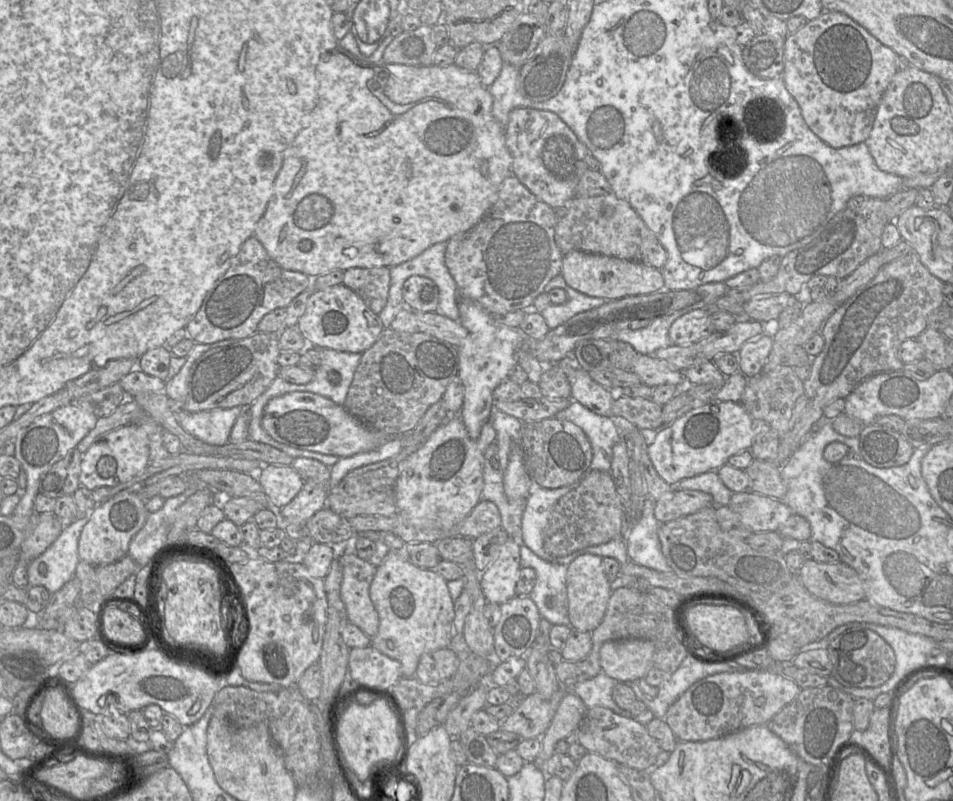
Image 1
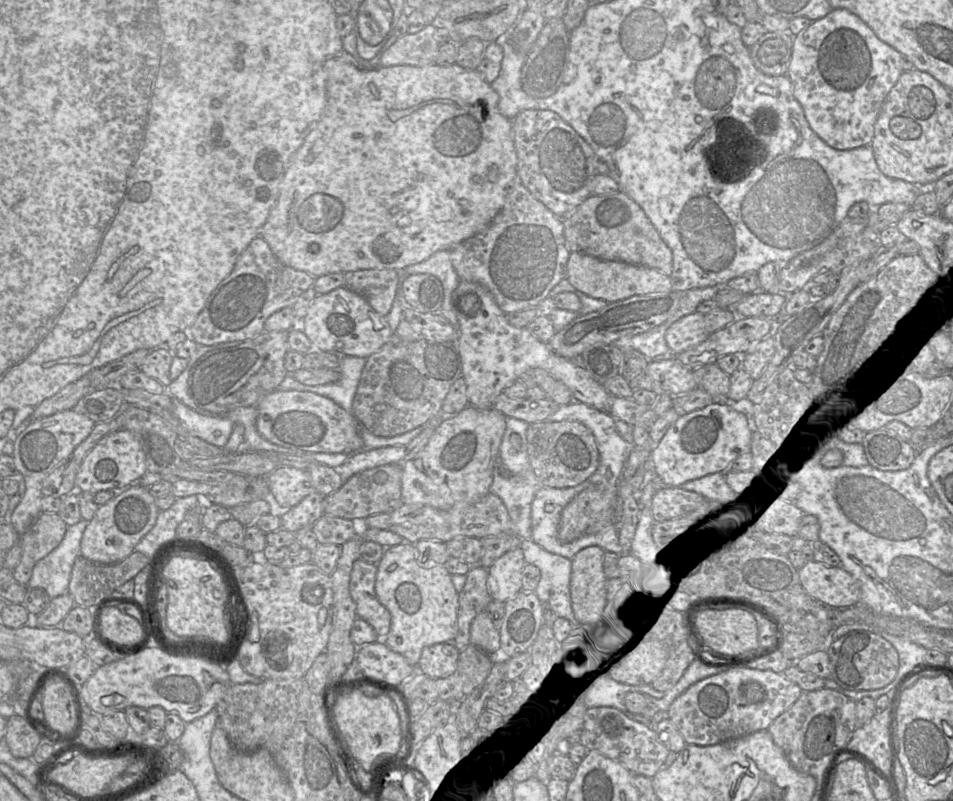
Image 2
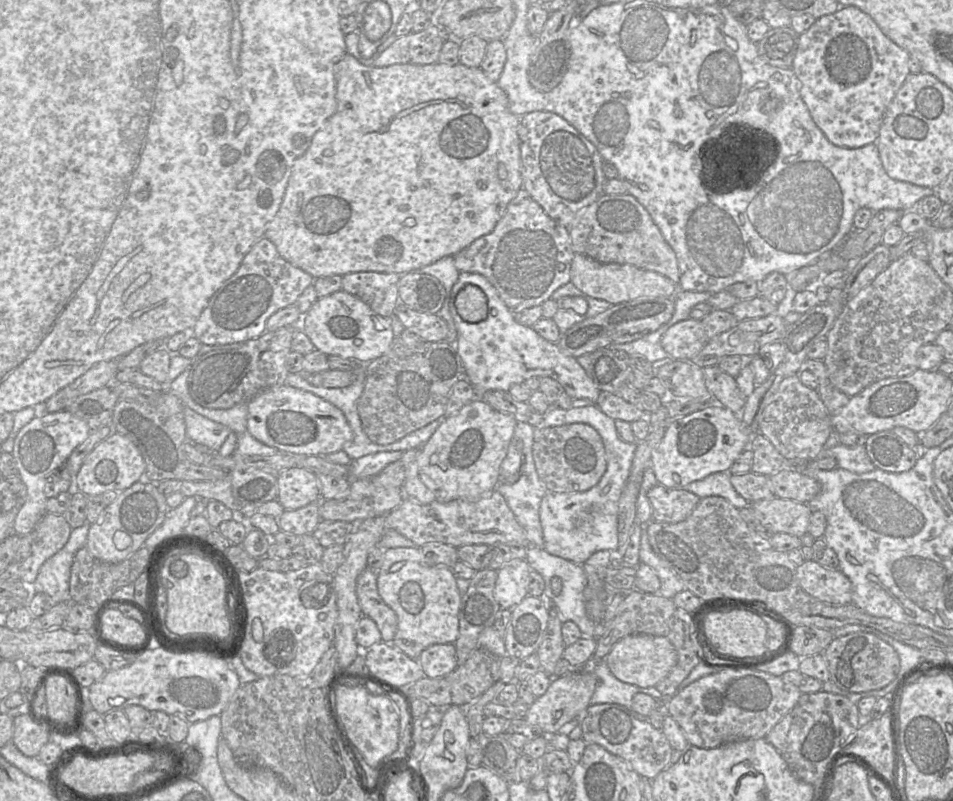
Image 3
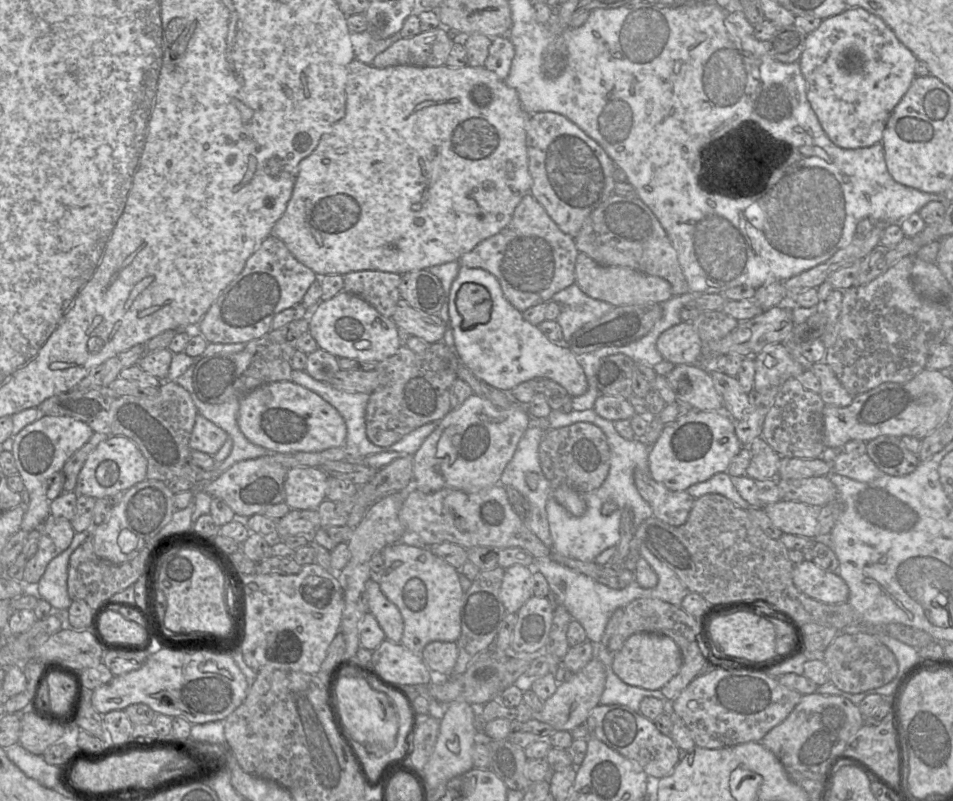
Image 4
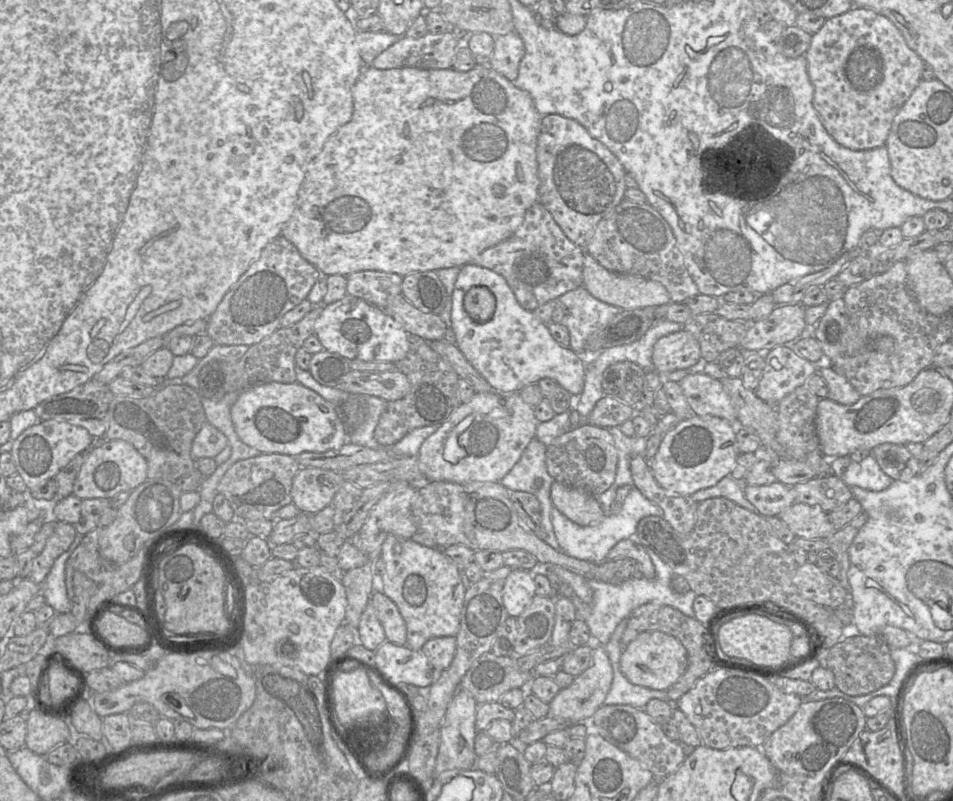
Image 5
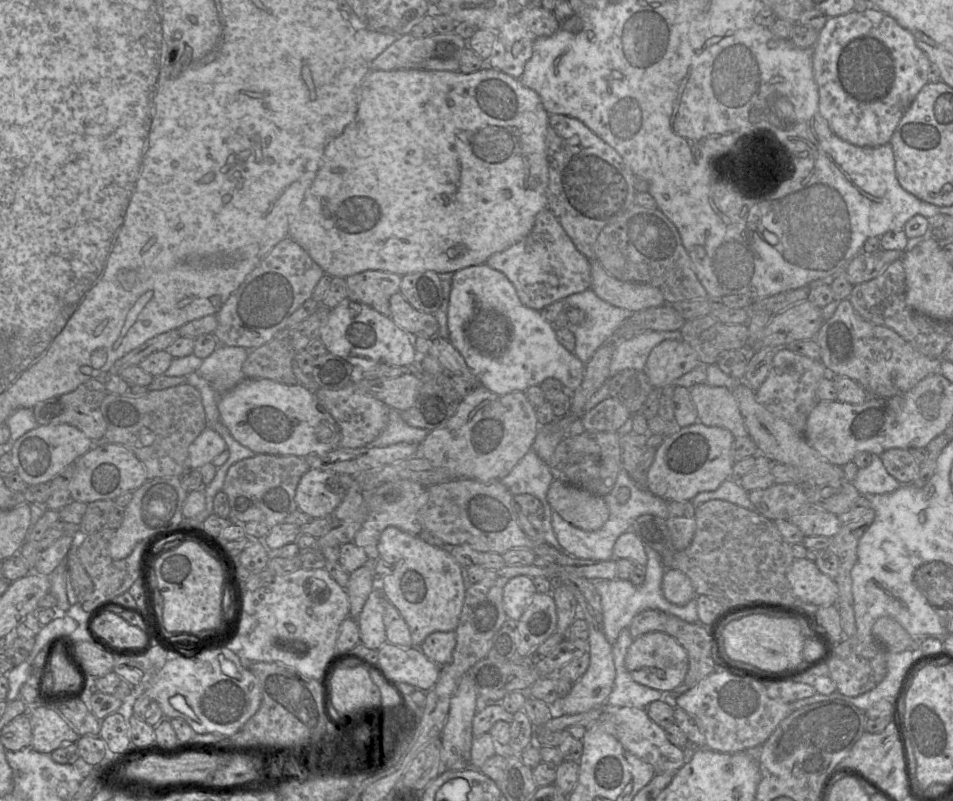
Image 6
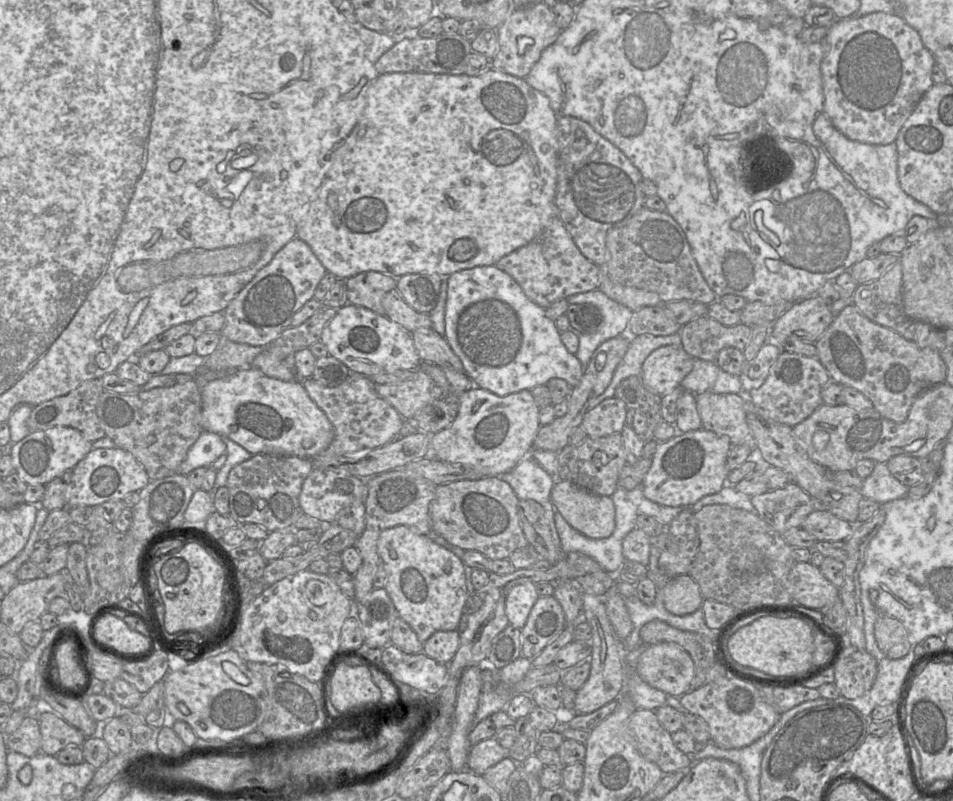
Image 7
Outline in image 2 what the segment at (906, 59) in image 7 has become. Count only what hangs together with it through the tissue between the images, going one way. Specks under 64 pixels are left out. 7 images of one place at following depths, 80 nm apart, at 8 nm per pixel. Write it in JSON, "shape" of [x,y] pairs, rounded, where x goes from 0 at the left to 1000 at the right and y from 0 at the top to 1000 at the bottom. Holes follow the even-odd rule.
{"shape":[[[879,10],[866,21],[852,26],[845,37],[833,45],[825,94],[852,164],[871,184],[890,187],[914,181],[918,154],[931,119],[949,90],[949,76],[945,66],[924,51],[899,19]]]}

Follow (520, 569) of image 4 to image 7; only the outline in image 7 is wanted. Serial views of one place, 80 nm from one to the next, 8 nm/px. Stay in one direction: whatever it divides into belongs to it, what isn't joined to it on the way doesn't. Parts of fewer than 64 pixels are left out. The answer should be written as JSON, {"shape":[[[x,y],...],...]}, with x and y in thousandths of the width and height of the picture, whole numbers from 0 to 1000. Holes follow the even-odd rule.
{"shape":[[[551,727],[537,733],[530,748],[530,767],[534,779],[548,785],[565,747],[562,730],[559,727]]]}

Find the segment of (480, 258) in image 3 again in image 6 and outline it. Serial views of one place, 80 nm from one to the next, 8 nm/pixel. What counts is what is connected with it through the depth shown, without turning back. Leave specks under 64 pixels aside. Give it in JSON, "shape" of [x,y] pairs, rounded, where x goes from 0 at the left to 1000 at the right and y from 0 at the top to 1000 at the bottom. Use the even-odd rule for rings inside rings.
{"shape":[[[572,260],[563,267],[557,288],[550,297],[532,311],[516,317],[509,328],[530,342],[539,356],[546,376],[563,388],[582,376],[591,375],[599,367],[620,361],[620,327],[607,313],[576,260]]]}

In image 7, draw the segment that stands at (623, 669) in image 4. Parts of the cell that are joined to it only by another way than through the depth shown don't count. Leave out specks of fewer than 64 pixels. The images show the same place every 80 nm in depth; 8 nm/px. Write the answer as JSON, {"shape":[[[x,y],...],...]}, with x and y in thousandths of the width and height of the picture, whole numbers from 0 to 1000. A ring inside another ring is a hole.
{"shape":[[[693,801],[675,808],[666,838],[683,858],[715,870],[724,861],[728,828],[709,803]]]}

